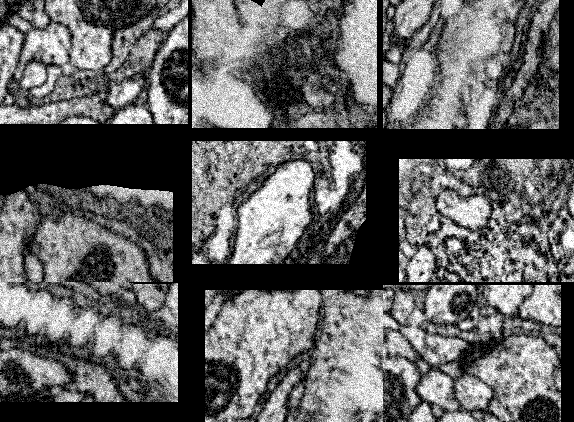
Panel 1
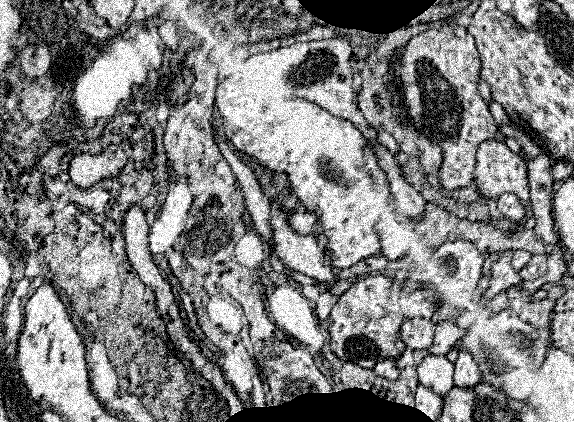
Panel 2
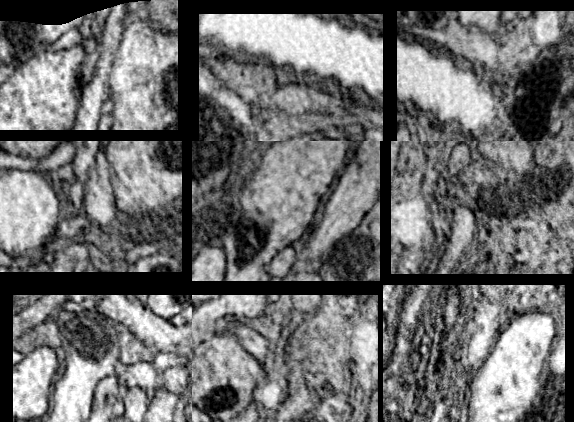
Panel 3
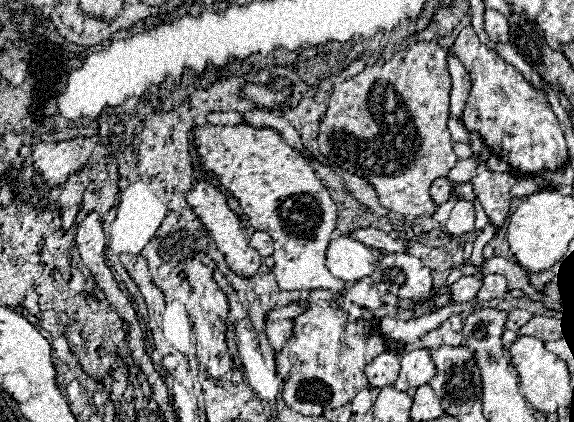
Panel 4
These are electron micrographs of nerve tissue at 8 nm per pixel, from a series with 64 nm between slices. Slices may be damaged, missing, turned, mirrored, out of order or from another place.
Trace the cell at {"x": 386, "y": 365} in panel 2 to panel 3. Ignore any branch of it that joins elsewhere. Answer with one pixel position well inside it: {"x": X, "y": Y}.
{"x": 197, "y": 418}

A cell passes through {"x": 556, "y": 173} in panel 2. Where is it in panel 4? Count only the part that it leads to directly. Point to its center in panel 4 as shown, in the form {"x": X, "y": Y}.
{"x": 523, "y": 187}

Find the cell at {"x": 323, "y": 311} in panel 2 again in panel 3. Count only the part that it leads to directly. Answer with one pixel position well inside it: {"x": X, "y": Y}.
{"x": 254, "y": 342}

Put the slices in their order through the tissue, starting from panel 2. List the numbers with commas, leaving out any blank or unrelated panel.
2, 1, 4, 3

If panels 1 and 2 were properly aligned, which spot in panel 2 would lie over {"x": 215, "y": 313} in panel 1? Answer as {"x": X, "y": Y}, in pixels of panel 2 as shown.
{"x": 349, "y": 118}

